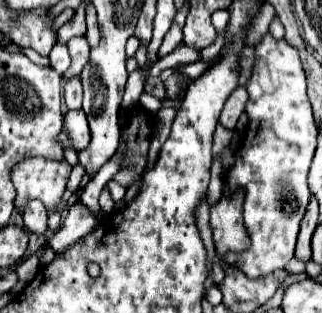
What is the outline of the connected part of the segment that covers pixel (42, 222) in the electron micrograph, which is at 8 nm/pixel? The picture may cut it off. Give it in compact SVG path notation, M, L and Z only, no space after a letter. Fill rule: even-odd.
M30 201L26 205L26 211L22 213L24 217L24 225L28 231L36 233L36 235L44 235L48 229L48 211L46 207L42 207L42 203L38 201Z

